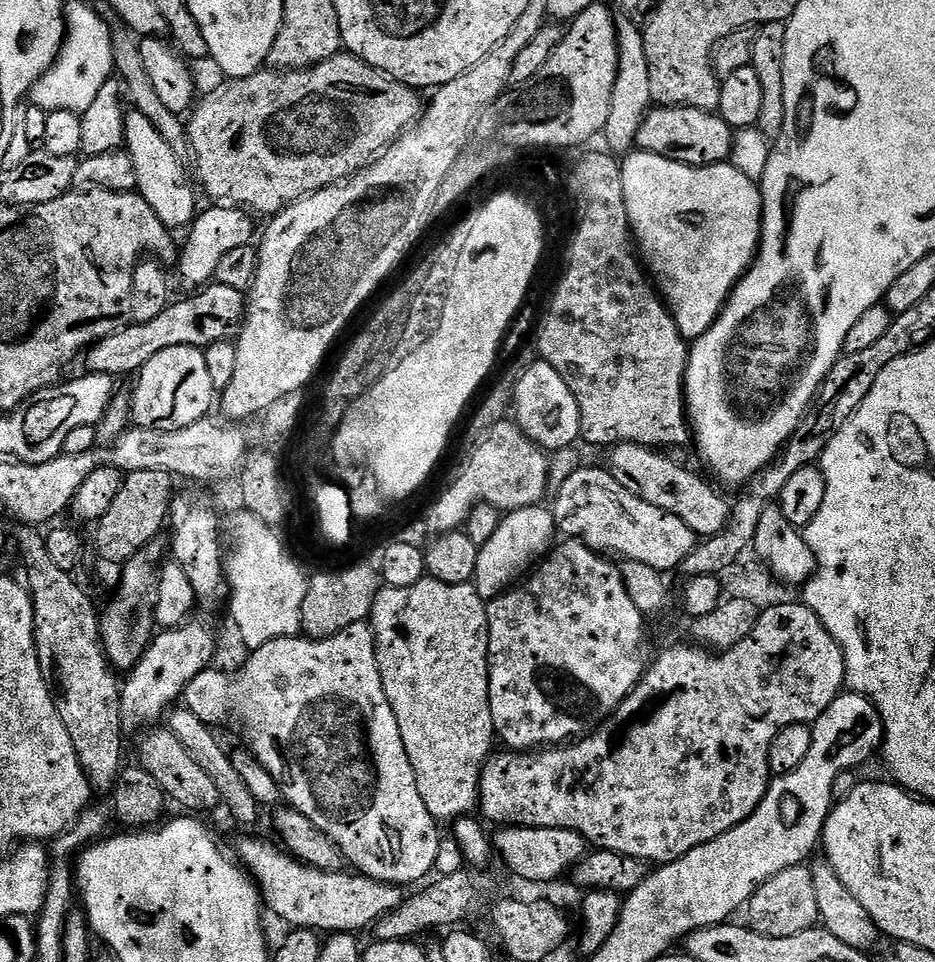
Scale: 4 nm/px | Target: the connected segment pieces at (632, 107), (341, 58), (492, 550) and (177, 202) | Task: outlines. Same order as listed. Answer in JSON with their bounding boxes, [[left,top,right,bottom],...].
[[602,18,653,154],[186,50,422,218],[474,506,557,602],[124,110,198,229]]

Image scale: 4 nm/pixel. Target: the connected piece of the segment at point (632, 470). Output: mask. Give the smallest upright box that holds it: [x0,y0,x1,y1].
[606,442,730,538]

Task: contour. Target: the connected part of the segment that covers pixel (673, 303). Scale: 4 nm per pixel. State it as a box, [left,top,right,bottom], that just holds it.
[620,150,764,342]

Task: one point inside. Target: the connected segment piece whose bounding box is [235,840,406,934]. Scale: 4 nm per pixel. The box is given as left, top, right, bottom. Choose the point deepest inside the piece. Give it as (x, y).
(327, 902)

